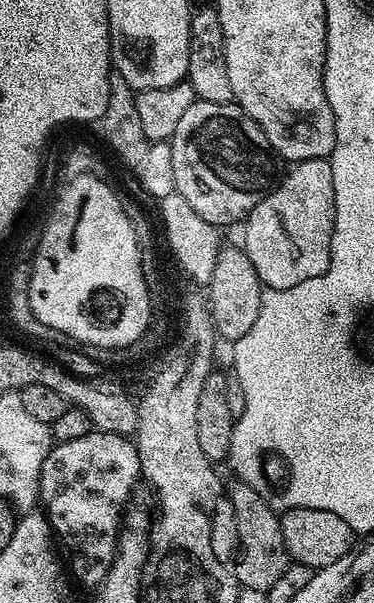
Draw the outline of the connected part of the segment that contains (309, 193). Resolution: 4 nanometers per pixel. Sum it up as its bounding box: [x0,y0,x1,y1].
[244,158,333,290]

